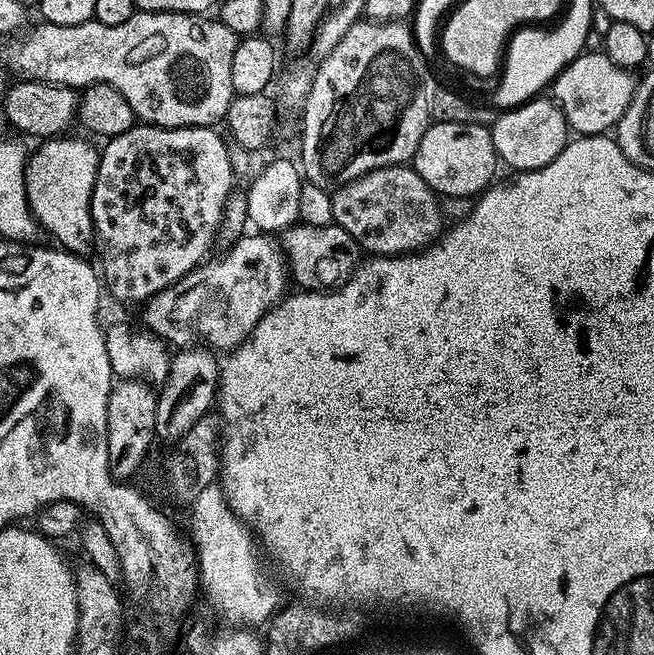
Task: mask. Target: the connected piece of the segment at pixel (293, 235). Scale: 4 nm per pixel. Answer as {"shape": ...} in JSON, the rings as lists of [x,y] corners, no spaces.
{"shape":[[[299,222],[282,233],[284,255],[288,257],[288,270],[293,281],[296,280],[304,290],[335,290],[352,277],[362,263],[362,249],[359,242],[342,226],[335,222],[326,226],[310,226]]]}

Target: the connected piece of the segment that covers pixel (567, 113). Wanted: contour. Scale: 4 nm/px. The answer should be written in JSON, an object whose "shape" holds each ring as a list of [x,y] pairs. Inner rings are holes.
{"shape":[[[604,51],[580,53],[556,75],[550,85],[551,99],[562,110],[569,129],[581,136],[598,136],[615,129],[636,93],[637,77],[614,62]]]}

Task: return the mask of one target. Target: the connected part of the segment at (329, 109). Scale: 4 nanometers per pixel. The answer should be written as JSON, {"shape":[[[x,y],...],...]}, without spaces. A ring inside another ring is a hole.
{"shape":[[[361,18],[357,20],[346,34],[342,34],[342,42],[334,46],[328,55],[319,61],[320,66],[312,72],[312,89],[309,90],[308,96],[304,99],[302,111],[304,111],[304,129],[300,132],[300,156],[298,155],[298,164],[302,169],[302,176],[305,181],[314,186],[322,186],[329,190],[341,188],[343,184],[348,184],[356,180],[359,176],[364,176],[367,172],[373,172],[379,168],[389,168],[395,164],[404,166],[411,161],[418,150],[418,142],[422,142],[422,134],[429,126],[432,120],[431,116],[431,99],[438,87],[437,81],[432,81],[432,72],[428,69],[429,61],[425,59],[420,52],[416,39],[413,36],[413,29],[407,23],[399,20],[369,20]]]}

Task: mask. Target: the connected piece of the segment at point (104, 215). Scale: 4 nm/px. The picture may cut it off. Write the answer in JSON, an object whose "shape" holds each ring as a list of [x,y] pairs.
{"shape":[[[140,122],[136,127],[126,130],[126,134],[113,136],[105,143],[108,145],[100,152],[100,165],[92,191],[92,221],[96,227],[96,240],[104,243],[102,284],[107,295],[109,292],[114,299],[121,300],[124,304],[143,305],[144,301],[149,300],[154,294],[183,280],[189,272],[195,272],[209,259],[208,251],[211,250],[212,243],[217,243],[220,235],[220,224],[224,220],[224,207],[234,191],[234,185],[232,185],[234,165],[230,144],[223,135],[220,137],[216,131],[217,129],[212,126],[207,128],[155,128],[152,124]]]}

